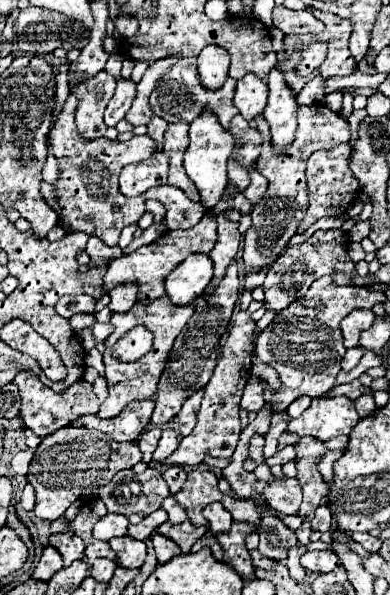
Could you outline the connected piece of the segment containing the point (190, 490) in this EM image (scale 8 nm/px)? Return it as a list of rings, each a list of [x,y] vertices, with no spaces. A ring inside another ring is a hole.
[[[190,469],[182,491],[174,495],[176,501],[186,509],[188,519],[194,525],[208,525],[208,521],[202,515],[202,509],[208,503],[222,499],[222,493],[218,491],[216,485],[218,485],[218,475],[214,471]]]

